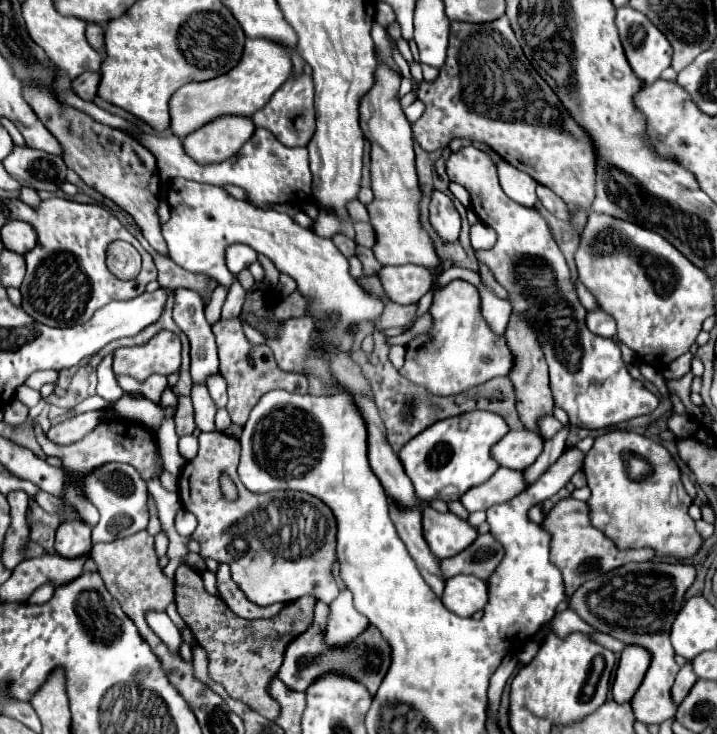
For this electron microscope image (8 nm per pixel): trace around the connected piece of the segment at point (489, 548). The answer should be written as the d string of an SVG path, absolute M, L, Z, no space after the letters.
M481 534L463 552L451 558L439 560L439 566L445 578L457 576L457 574L471 574L481 580L487 580L491 572L497 568L497 564L501 562L501 558L503 558L501 544L495 542L491 534Z

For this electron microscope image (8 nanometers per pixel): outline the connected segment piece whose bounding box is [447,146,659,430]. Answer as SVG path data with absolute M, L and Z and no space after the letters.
M467 146L449 156L447 176L469 192L471 208L479 220L497 232L497 244L491 250L475 252L475 256L491 268L497 282L507 290L507 302L513 314L529 320L537 330L537 340L549 366L555 406L569 414L569 424L599 430L627 422L633 416L651 414L659 400L627 372L617 342L597 336L587 328L587 310L577 298L571 270L545 218L537 210L517 204L501 190L497 168L491 164L489 156L475 146Z

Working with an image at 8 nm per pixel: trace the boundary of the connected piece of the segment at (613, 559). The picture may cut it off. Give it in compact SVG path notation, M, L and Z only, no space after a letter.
M565 498L555 504L555 508L547 514L547 520L543 522L545 530L553 534L551 542L551 562L561 570L563 582L565 582L565 594L571 596L577 586L581 586L585 580L609 572L611 568L623 566L627 562L647 562L653 560L655 550L653 548L641 548L641 550L621 550L615 546L613 540L609 540L605 534L601 534L597 528L589 522L589 504L579 502L575 498Z

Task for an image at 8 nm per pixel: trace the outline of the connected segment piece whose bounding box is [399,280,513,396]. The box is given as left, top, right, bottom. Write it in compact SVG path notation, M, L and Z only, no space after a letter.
M453 280L445 288L435 290L429 312L435 318L431 332L421 334L407 344L405 364L399 370L407 380L423 386L429 394L453 396L495 376L509 374L513 364L509 348L503 338L497 342L497 338L489 334L489 328L481 318L479 292L473 284Z

